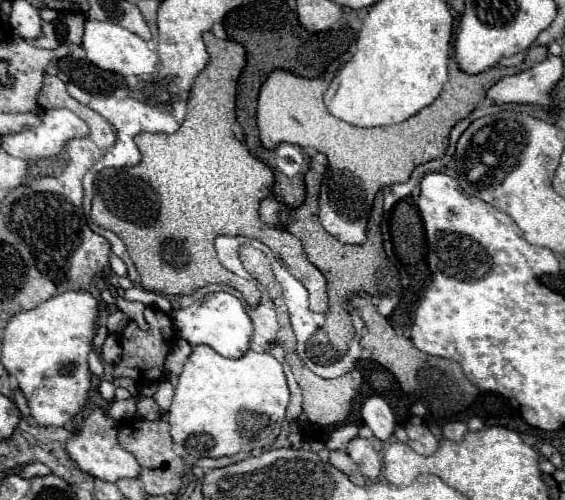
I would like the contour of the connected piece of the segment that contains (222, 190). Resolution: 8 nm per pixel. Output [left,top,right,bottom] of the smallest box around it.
[91,32,327,314]

